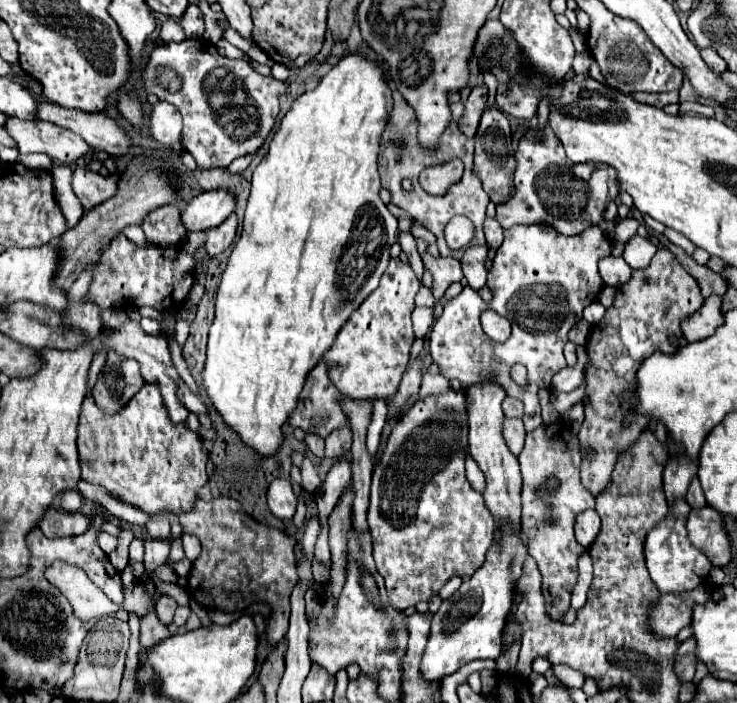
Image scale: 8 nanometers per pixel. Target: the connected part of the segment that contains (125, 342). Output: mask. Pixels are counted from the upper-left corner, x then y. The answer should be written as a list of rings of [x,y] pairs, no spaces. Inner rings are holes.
[[[127,321],[121,329],[115,329],[113,335],[105,341],[103,335],[99,335],[95,341],[93,341],[93,347],[95,351],[99,349],[115,349],[121,357],[131,357],[131,359],[137,359],[141,363],[141,375],[147,383],[159,383],[161,387],[161,395],[163,395],[163,401],[165,401],[165,407],[169,409],[169,415],[171,415],[171,421],[173,423],[181,423],[187,419],[189,415],[189,409],[185,405],[181,405],[179,401],[179,395],[177,395],[177,381],[179,381],[179,373],[177,373],[177,367],[171,359],[171,349],[169,349],[169,343],[163,339],[163,337],[153,337],[153,335],[147,335],[137,321]]]

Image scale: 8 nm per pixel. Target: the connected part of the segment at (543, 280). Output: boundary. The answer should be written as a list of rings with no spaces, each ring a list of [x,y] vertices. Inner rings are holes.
[[[515,225],[503,233],[503,245],[497,249],[493,269],[487,277],[493,299],[487,303],[473,287],[465,285],[457,297],[445,303],[443,315],[433,323],[429,351],[447,379],[457,379],[469,385],[477,379],[493,377],[503,385],[509,397],[523,401],[523,423],[527,431],[533,431],[541,425],[537,391],[543,387],[549,389],[551,377],[567,367],[563,357],[567,333],[577,321],[581,321],[583,309],[603,289],[597,263],[611,253],[611,241],[607,241],[597,225],[591,225],[573,237],[561,235],[553,227],[545,225]],[[485,309],[495,309],[499,315],[509,319],[511,337],[505,343],[495,343],[485,331],[481,331],[479,315]],[[515,363],[523,363],[527,367],[527,387],[517,387],[511,379],[509,371]]]

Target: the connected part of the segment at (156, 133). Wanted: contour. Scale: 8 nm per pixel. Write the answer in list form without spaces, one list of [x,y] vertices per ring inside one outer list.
[[[155,103],[153,105],[153,113],[151,113],[151,135],[167,149],[175,149],[175,153],[181,149],[177,147],[177,143],[181,141],[181,113],[177,111],[177,107],[169,105],[169,103]]]

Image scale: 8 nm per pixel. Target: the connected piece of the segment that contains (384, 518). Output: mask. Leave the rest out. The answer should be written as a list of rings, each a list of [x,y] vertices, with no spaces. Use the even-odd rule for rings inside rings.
[[[461,391],[419,399],[393,427],[385,453],[373,469],[367,513],[373,557],[379,575],[385,579],[389,599],[397,609],[409,609],[421,601],[431,601],[453,575],[473,575],[485,563],[487,549],[493,541],[495,521],[493,515],[489,515],[481,493],[477,493],[465,477],[467,429],[465,395]]]

